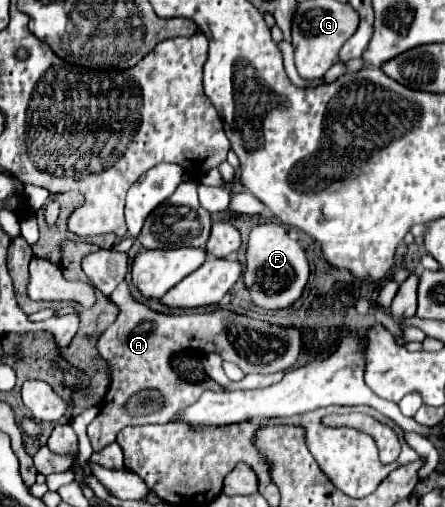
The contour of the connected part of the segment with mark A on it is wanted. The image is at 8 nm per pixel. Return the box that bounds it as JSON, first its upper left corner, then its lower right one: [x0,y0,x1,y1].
[88,282,302,450]

